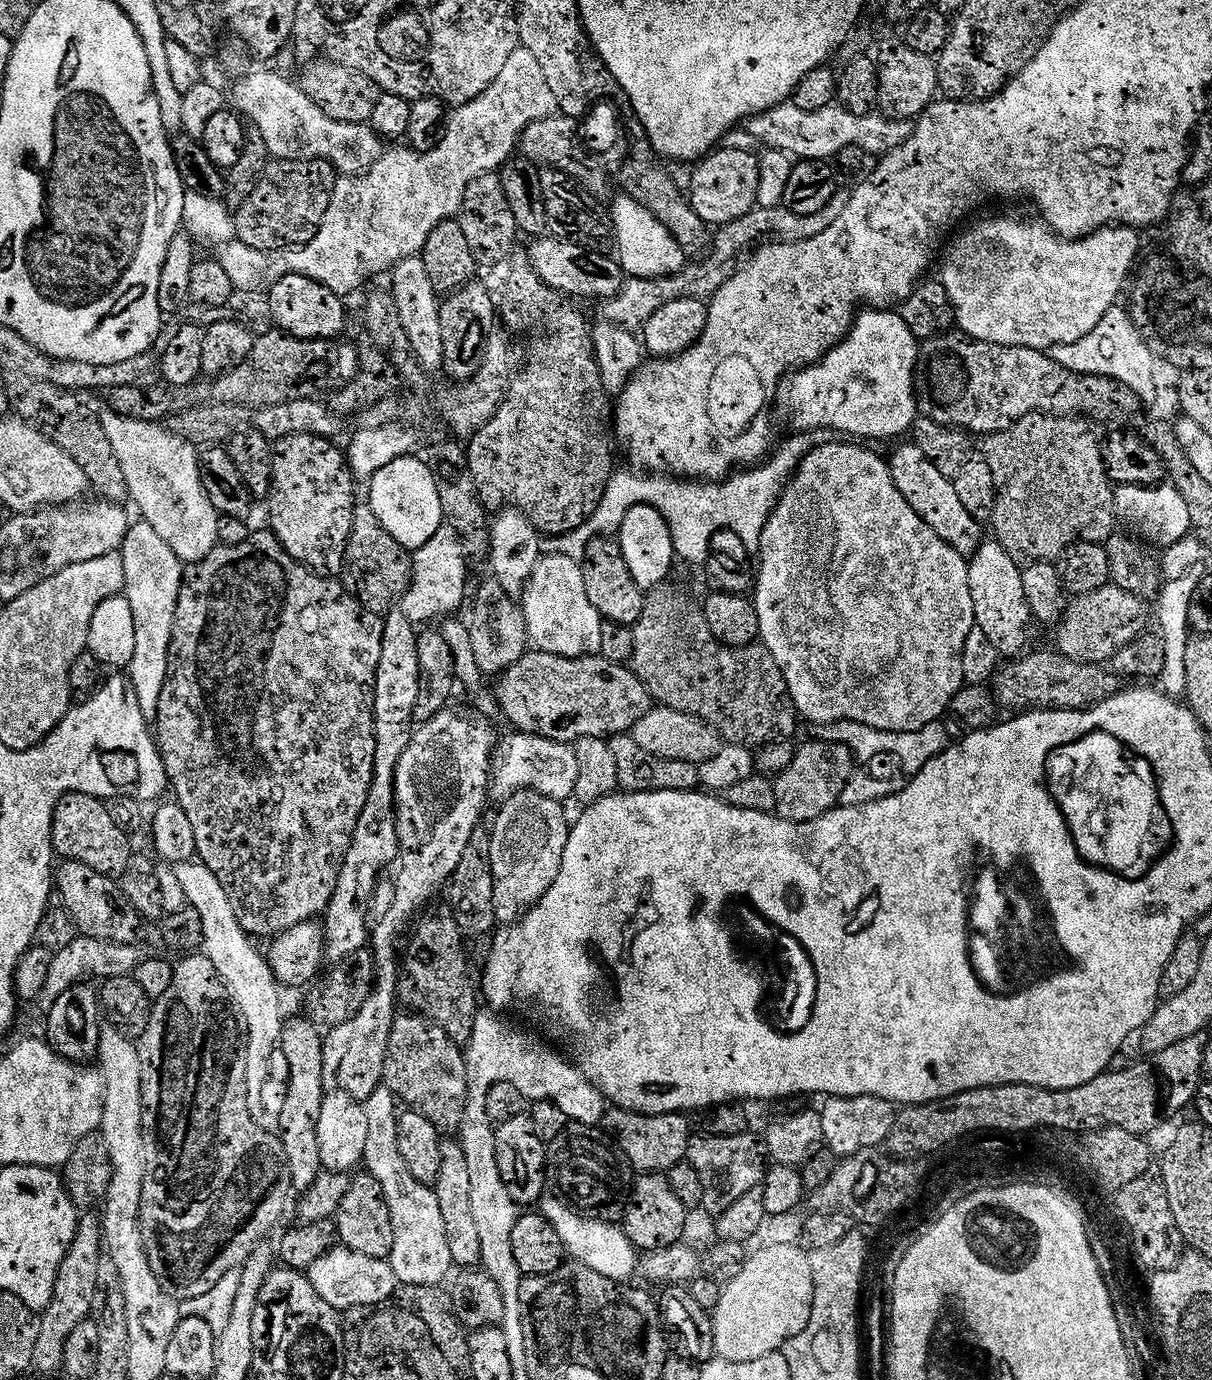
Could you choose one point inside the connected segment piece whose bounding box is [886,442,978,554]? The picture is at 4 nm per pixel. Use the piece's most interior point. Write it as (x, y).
(931, 495)

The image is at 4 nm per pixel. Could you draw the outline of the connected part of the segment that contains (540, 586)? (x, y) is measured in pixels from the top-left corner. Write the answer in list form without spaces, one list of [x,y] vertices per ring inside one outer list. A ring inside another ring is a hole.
[[[541,555],[524,584],[522,600],[527,639],[535,651],[566,658],[599,653],[603,621],[586,598],[583,570],[576,560],[568,556]]]

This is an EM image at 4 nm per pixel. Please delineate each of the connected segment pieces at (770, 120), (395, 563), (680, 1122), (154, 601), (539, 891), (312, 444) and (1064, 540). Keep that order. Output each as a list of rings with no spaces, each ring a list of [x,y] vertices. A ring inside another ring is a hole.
[[[790,102],[779,104],[768,111],[760,112],[746,122],[749,134],[762,145],[765,149],[776,150],[787,154],[798,160],[818,160],[826,162],[830,158],[853,149],[856,132],[860,132],[860,117],[855,111],[850,111],[845,107],[831,104],[816,111],[800,110]]]
[[[362,519],[353,527],[351,536],[348,539],[346,553],[346,575],[352,579],[351,587],[354,589],[355,595],[361,604],[373,614],[381,614],[388,607],[395,605],[401,599],[401,596],[409,588],[409,581],[412,576],[412,563],[409,553],[398,542],[394,542],[394,538],[390,538],[390,534],[386,534],[386,530],[381,528],[379,524],[371,519]]]
[[[612,1106],[605,1111],[602,1128],[616,1143],[615,1151],[620,1151],[636,1172],[668,1172],[675,1164],[685,1163],[690,1139],[690,1120],[687,1115],[671,1112],[651,1116]]]
[[[133,523],[129,527],[124,543],[118,549],[124,567],[123,595],[128,597],[130,610],[134,614],[134,650],[126,669],[130,691],[140,703],[140,711],[155,713],[162,686],[168,677],[168,651],[172,641],[174,614],[178,606],[178,594],[184,581],[186,565],[183,560],[154,534],[149,524]]]
[[[519,792],[503,801],[504,816],[490,827],[488,866],[493,880],[494,916],[504,926],[511,926],[533,908],[558,878],[560,859],[568,841],[569,829],[564,828],[556,813],[557,801],[536,792]]]
[[[312,433],[289,435],[277,441],[272,449],[272,457],[270,459],[271,481],[266,493],[266,499],[268,499],[268,520],[270,522],[268,528],[276,537],[280,547],[296,563],[300,563],[305,568],[313,570],[318,574],[327,576],[339,575],[343,568],[338,565],[338,558],[330,556],[330,552],[336,548],[334,546],[336,542],[322,542],[320,540],[322,532],[326,532],[326,524],[328,524],[328,520],[320,518],[320,502],[324,498],[324,492],[330,492],[330,490],[324,490],[322,484],[328,482],[328,486],[330,486],[332,480],[334,480],[332,474],[336,476],[336,472],[330,470],[332,462],[334,462],[334,466],[336,464],[340,466],[338,476],[344,476],[342,472],[347,468],[347,461],[343,451],[341,449],[339,451],[332,443],[334,442],[331,439],[314,436]]]
[[[1035,412],[1029,416],[1024,416],[1020,420],[1013,422],[1009,428],[1003,428],[1001,432],[991,433],[984,444],[982,459],[987,464],[992,475],[992,487],[994,489],[994,499],[990,504],[990,517],[992,516],[992,528],[996,531],[994,540],[1004,548],[1012,557],[1021,558],[1025,556],[1025,561],[1045,561],[1052,562],[1059,557],[1060,553],[1066,551],[1072,544],[1099,544],[1103,545],[1105,540],[1113,535],[1114,509],[1112,498],[1114,495],[1113,485],[1108,479],[1108,474],[1104,470],[1102,459],[1102,448],[1096,444],[1096,436],[1088,429],[1089,421],[1084,418],[1069,418],[1066,416],[1050,416],[1042,412]]]

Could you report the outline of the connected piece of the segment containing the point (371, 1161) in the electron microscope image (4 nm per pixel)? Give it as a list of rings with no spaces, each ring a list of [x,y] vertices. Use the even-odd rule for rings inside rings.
[[[383,1084],[363,1104],[366,1124],[366,1148],[362,1166],[365,1173],[379,1184],[391,1226],[391,1250],[388,1268],[397,1283],[405,1287],[435,1287],[447,1274],[452,1256],[446,1238],[442,1208],[429,1185],[418,1183],[409,1176],[397,1152],[397,1110],[395,1096]]]

